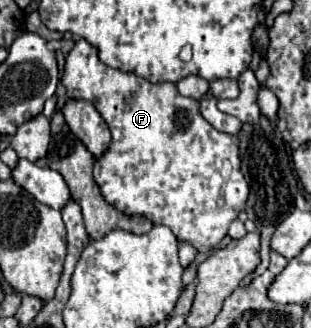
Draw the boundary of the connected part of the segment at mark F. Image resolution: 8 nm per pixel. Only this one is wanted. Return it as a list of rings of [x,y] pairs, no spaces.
[[[78,39],[74,49],[70,51],[70,55],[66,57],[66,65],[64,65],[64,75],[62,75],[62,85],[66,87],[66,95],[70,99],[86,99],[90,101],[96,111],[102,115],[102,119],[108,123],[110,127],[110,133],[112,133],[112,145],[110,149],[94,161],[94,181],[98,183],[100,191],[102,191],[102,197],[112,205],[116,207],[120,213],[128,215],[128,217],[146,217],[150,219],[154,225],[166,225],[174,231],[176,239],[178,241],[184,241],[184,243],[190,243],[198,253],[208,253],[212,249],[218,247],[218,243],[226,237],[228,233],[228,227],[230,223],[238,217],[238,213],[244,209],[246,205],[246,199],[248,199],[248,183],[244,179],[244,175],[240,173],[240,159],[238,159],[238,139],[234,135],[228,135],[228,133],[222,133],[218,129],[214,129],[202,115],[200,115],[200,101],[198,99],[192,99],[192,97],[184,97],[178,93],[176,85],[174,83],[150,83],[134,73],[124,73],[124,71],[118,71],[118,69],[112,69],[108,65],[104,65],[100,59],[98,59],[98,51],[96,47],[92,47],[86,39]]]

